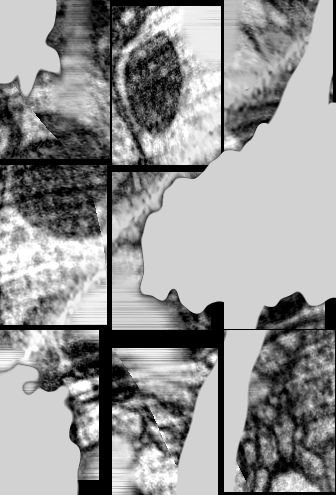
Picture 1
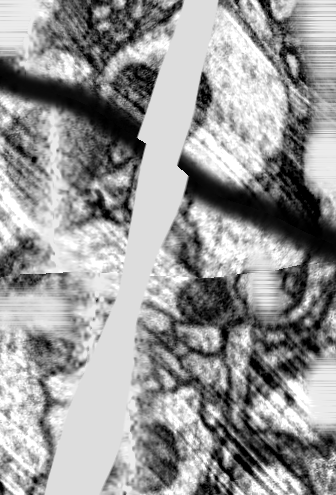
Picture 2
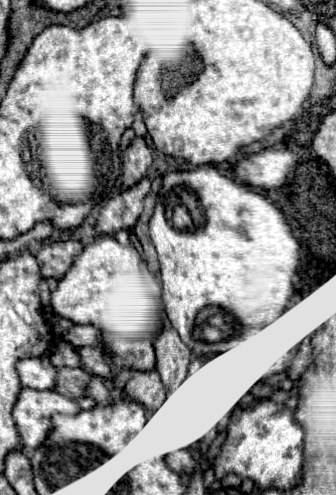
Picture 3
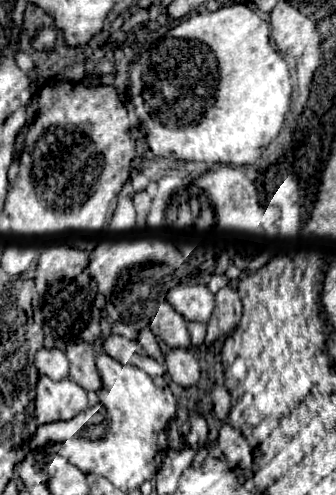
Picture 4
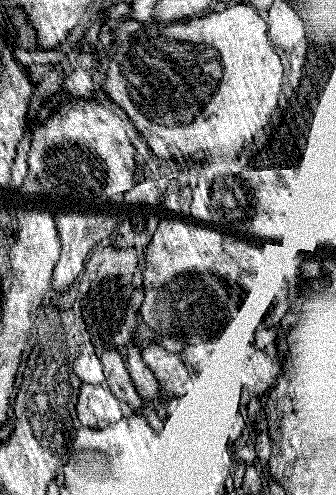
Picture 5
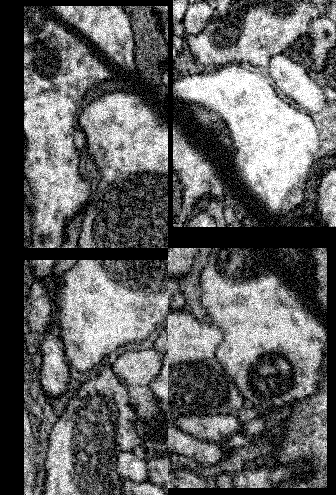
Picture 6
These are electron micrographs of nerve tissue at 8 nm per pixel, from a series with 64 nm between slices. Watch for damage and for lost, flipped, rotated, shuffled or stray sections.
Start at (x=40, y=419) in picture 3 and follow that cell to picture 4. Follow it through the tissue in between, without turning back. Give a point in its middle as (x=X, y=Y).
(x=56, y=400)

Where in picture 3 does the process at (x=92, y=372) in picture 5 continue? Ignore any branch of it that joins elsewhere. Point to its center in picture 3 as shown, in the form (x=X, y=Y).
(x=37, y=372)

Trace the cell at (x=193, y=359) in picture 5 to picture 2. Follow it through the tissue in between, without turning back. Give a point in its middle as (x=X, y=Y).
(x=206, y=339)

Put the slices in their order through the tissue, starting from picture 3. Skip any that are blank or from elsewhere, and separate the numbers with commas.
3, 2, 6, 1, 4, 5

